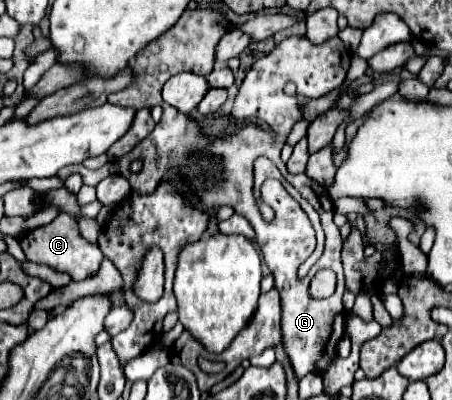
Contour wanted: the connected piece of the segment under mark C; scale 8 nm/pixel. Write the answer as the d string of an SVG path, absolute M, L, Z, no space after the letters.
M59 213L49 225L37 227L33 231L29 231L29 235L23 235L19 239L23 253L27 257L27 261L35 261L41 265L47 265L55 271L63 271L69 273L71 277L75 277L75 281L79 279L87 279L89 275L97 273L103 253L99 251L97 245L87 243L81 235L79 235L79 227L77 227L77 219L69 213Z

